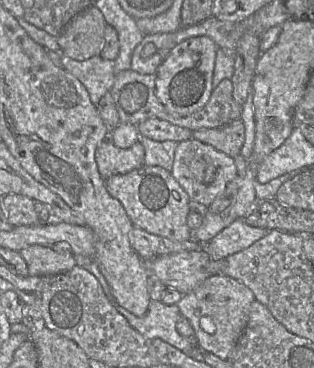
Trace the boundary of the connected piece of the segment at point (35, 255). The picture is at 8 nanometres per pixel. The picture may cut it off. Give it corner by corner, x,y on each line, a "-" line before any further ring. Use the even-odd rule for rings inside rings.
30,245
19,252
27,263
30,276
56,275
77,265
73,254
57,252
41,245

